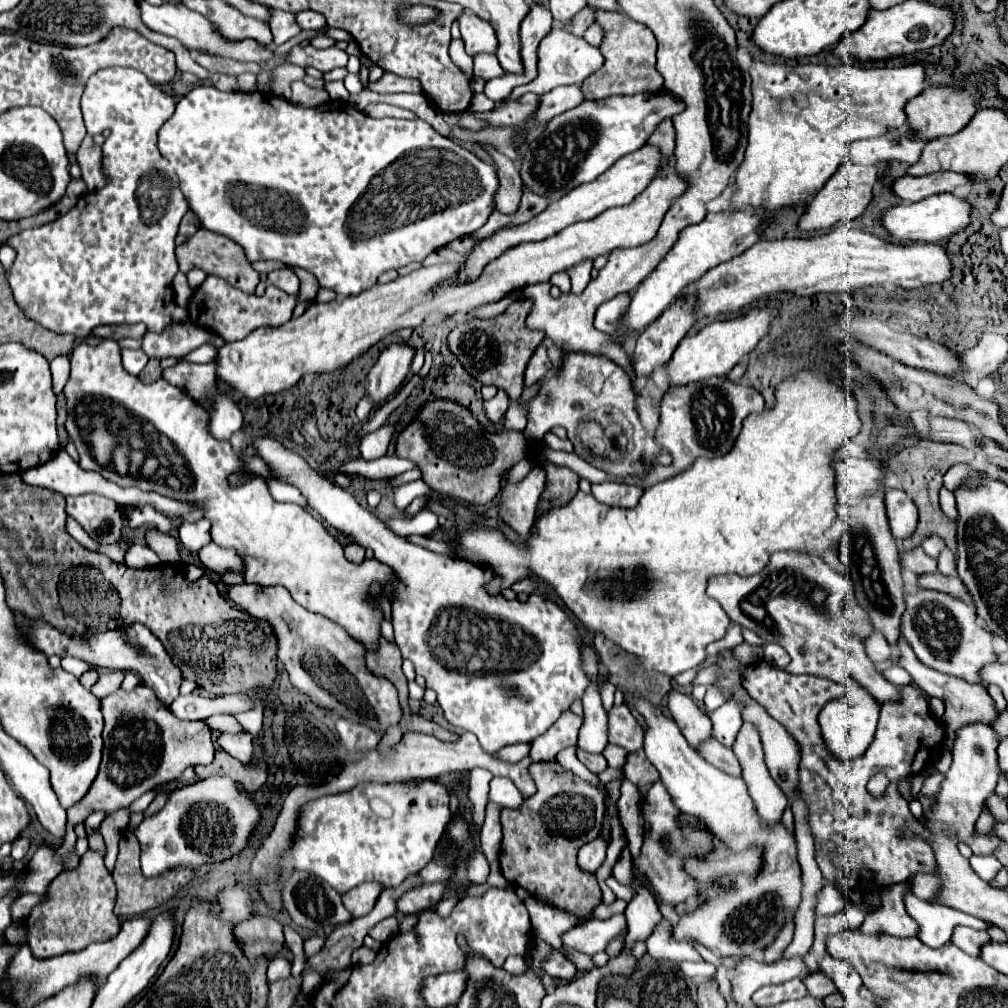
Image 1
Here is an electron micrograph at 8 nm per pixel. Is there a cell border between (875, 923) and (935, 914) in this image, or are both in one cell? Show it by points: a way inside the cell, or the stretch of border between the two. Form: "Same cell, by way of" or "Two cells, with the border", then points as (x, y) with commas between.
Two cells, with the border (910, 890), (903, 898), (908, 915), (918, 924), (916, 936)

